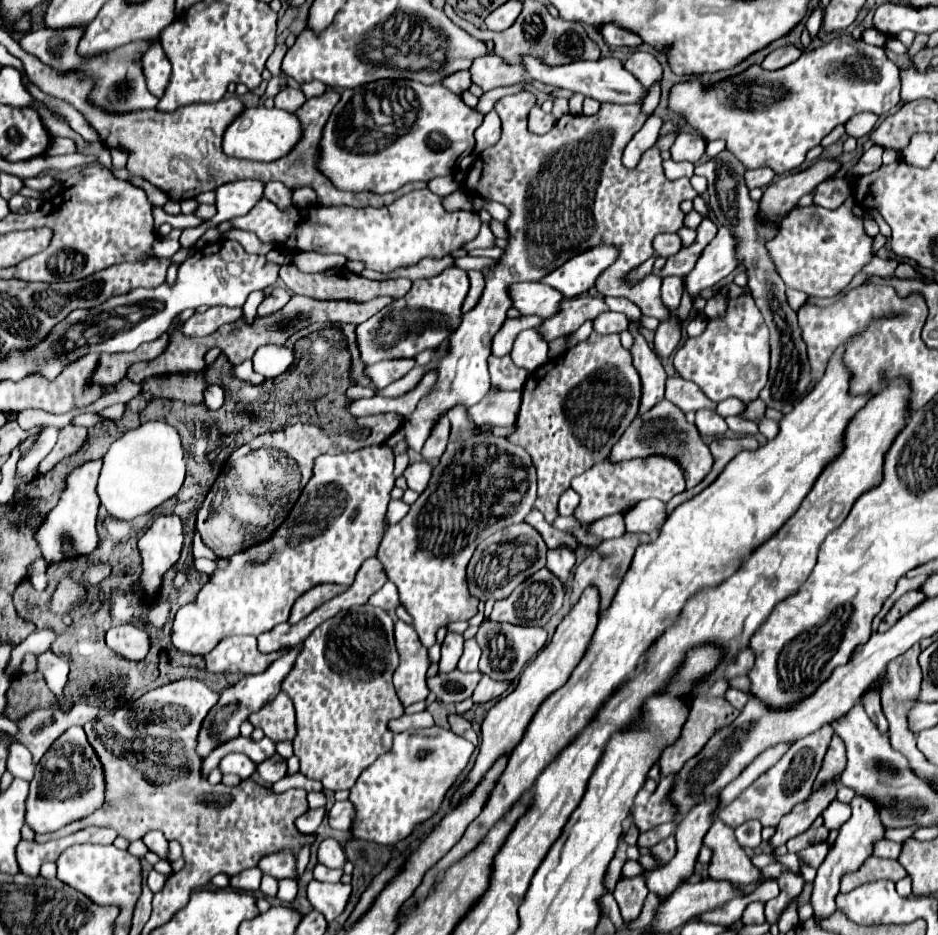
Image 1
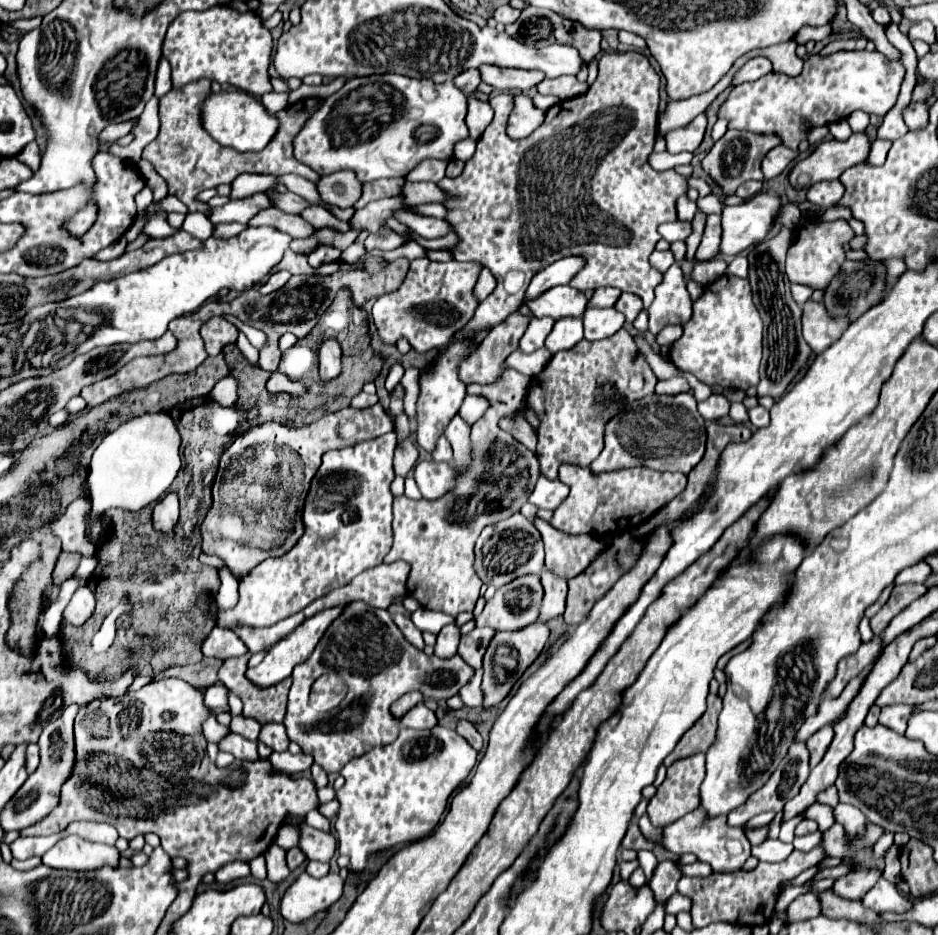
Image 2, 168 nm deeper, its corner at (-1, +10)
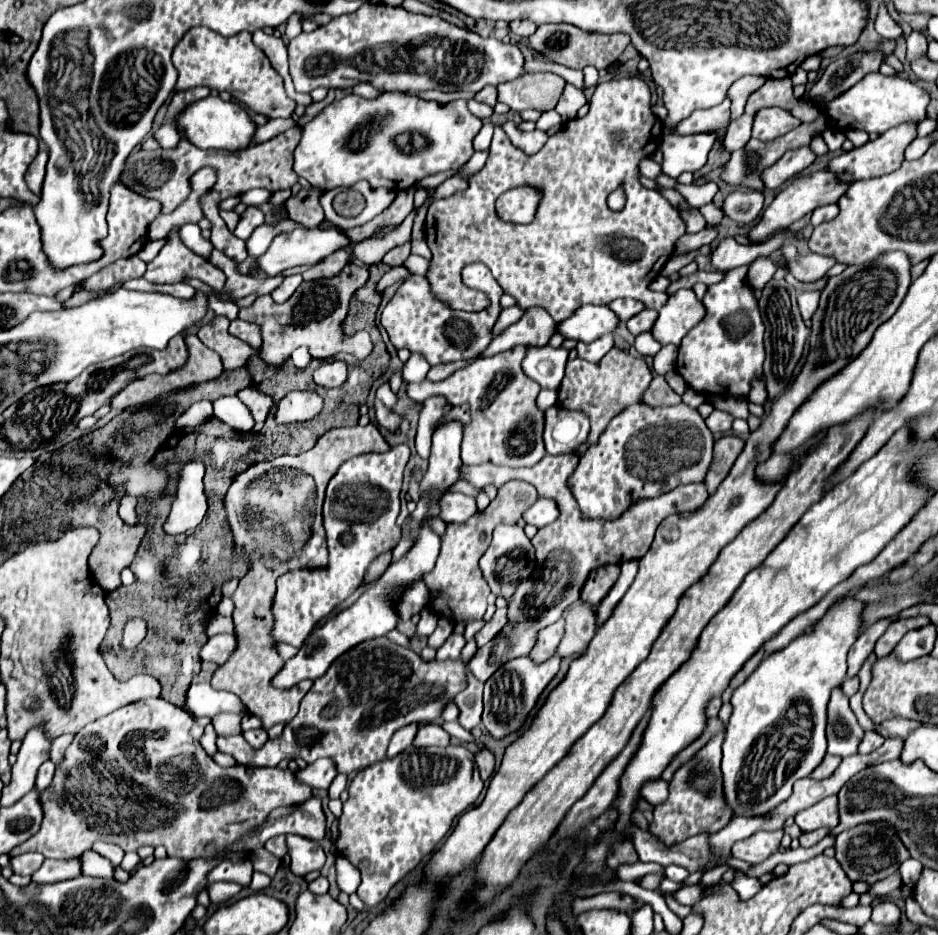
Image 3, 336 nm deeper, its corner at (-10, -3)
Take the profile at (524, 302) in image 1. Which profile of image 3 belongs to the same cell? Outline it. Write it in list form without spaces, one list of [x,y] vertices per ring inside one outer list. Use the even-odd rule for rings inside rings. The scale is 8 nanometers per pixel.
[[[583,306],[575,316],[557,324],[557,330],[567,338],[579,342],[593,342],[605,334],[615,332],[619,326],[617,314],[609,306]]]

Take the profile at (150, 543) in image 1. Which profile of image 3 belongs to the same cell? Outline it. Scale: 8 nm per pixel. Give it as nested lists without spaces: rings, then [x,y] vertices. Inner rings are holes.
[[[195,458],[183,464],[179,472],[179,484],[175,492],[175,500],[163,525],[167,534],[177,536],[191,528],[197,528],[207,512],[207,498],[203,492],[203,476],[205,464]]]

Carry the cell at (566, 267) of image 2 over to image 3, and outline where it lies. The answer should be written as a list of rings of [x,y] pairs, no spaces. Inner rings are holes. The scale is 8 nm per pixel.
[[[529,308],[517,324],[507,326],[491,342],[491,348],[487,348],[487,352],[483,352],[483,358],[511,350],[515,346],[525,346],[525,348],[547,346],[549,338],[555,334],[555,326],[551,326],[551,324],[553,324],[553,320],[543,308]]]

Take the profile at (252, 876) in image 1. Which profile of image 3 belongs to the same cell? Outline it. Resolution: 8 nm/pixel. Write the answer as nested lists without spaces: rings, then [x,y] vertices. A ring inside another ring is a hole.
[[[213,882],[207,892],[211,898],[211,904],[223,904],[227,900],[231,900],[233,896],[237,896],[243,888],[239,888],[239,884],[231,884],[231,882]]]

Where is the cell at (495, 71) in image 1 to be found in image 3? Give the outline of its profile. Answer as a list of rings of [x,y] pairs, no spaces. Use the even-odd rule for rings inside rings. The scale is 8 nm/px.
[[[523,74],[511,82],[497,86],[499,102],[507,104],[513,112],[521,112],[521,110],[529,110],[529,108],[539,110],[539,112],[553,110],[563,94],[563,88],[565,88],[565,80],[555,74]]]

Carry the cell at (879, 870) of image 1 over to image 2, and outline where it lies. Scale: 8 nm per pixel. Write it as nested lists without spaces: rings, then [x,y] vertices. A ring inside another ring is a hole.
[[[876,867],[850,871],[848,875],[836,879],[834,891],[838,891],[838,895],[846,895],[846,899],[860,899],[870,887],[876,885],[880,877],[882,877],[882,871]]]

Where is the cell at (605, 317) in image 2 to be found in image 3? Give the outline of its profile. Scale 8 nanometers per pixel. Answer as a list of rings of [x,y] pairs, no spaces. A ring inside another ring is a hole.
[[[603,336],[595,342],[589,342],[589,344],[583,344],[579,342],[577,344],[577,356],[581,360],[587,360],[587,362],[599,362],[609,350],[613,348],[613,336]]]

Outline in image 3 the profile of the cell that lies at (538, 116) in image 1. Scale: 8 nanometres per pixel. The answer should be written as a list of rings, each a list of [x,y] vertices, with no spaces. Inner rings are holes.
[[[505,122],[505,124],[503,124],[503,130],[505,130],[505,134],[509,136],[509,140],[511,140],[517,148],[521,148],[523,152],[527,152],[527,154],[535,154],[535,152],[541,150],[541,146],[547,142],[547,134],[545,134],[545,132],[541,132],[541,130],[519,132],[513,122]]]

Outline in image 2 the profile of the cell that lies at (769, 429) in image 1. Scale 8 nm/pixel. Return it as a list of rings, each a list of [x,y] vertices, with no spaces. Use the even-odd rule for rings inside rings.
[[[758,405],[758,407],[750,409],[750,411],[748,411],[748,415],[750,415],[750,423],[752,423],[752,425],[756,425],[756,427],[766,427],[766,425],[770,423],[770,411],[768,411],[768,409],[764,409],[762,405]]]

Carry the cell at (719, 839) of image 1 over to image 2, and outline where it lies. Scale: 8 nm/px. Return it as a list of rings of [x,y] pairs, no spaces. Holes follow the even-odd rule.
[[[694,809],[688,815],[684,815],[682,819],[674,821],[672,825],[666,825],[662,845],[676,855],[694,853],[700,861],[710,863],[712,871],[722,871],[722,873],[742,869],[742,865],[750,857],[750,841],[746,837],[744,829],[730,827],[726,823],[726,815],[718,815],[718,817],[708,819],[702,809]]]

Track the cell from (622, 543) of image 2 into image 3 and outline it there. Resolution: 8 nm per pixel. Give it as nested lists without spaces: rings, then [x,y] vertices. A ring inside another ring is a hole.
[[[583,602],[571,604],[567,608],[565,616],[565,636],[561,644],[557,646],[557,656],[573,656],[573,654],[583,654],[587,644],[591,642],[591,636],[595,636],[595,612],[591,606]]]

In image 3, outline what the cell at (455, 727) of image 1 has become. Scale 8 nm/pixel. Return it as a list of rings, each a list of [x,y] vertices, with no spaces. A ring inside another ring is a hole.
[[[481,750],[475,760],[477,760],[477,766],[479,766],[481,778],[483,780],[489,780],[491,774],[495,772],[495,758],[493,758],[493,754],[489,750]]]

